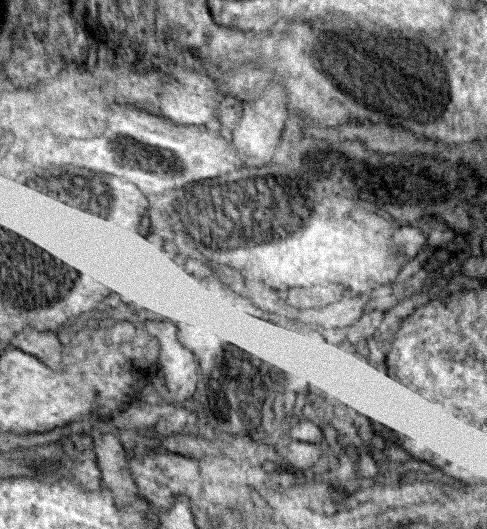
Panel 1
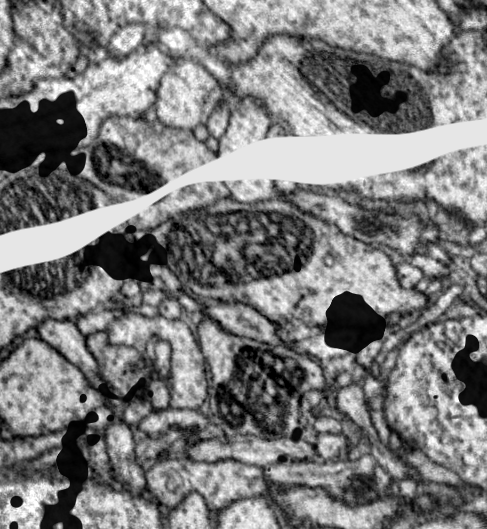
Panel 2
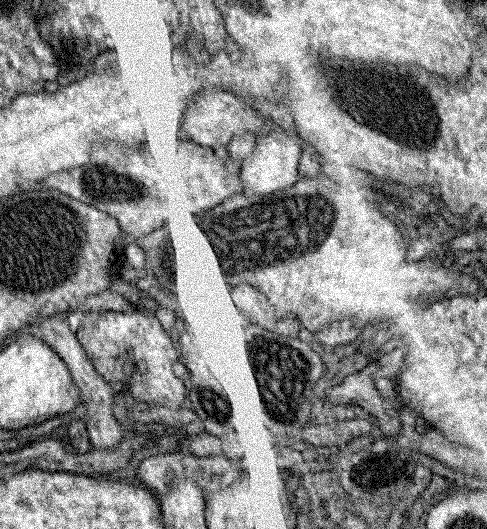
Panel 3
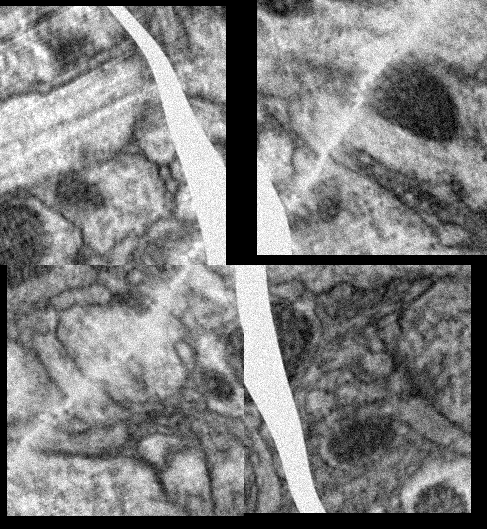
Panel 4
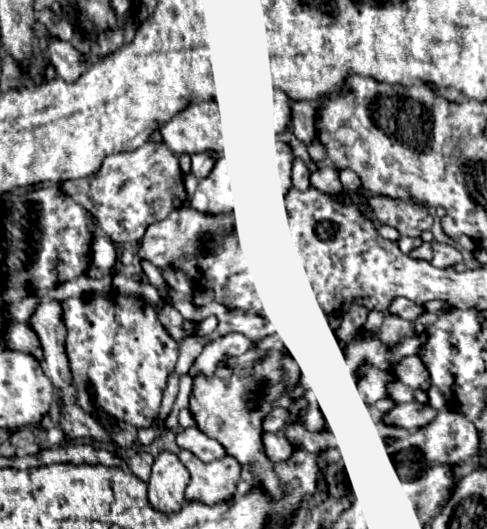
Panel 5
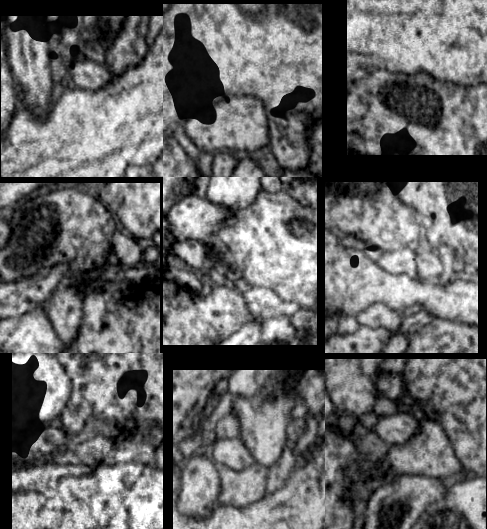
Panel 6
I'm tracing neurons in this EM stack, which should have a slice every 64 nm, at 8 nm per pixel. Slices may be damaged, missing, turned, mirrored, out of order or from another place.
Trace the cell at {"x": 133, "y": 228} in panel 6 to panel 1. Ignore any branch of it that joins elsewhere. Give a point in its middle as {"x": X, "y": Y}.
{"x": 160, "y": 154}

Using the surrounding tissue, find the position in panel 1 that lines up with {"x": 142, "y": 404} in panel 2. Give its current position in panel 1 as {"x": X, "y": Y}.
{"x": 130, "y": 403}

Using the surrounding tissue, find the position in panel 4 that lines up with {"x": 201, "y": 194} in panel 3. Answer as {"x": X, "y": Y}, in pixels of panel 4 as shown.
{"x": 144, "y": 211}

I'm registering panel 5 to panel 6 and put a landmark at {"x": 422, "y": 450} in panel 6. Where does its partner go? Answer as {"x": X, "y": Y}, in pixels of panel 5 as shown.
{"x": 450, "y": 436}

